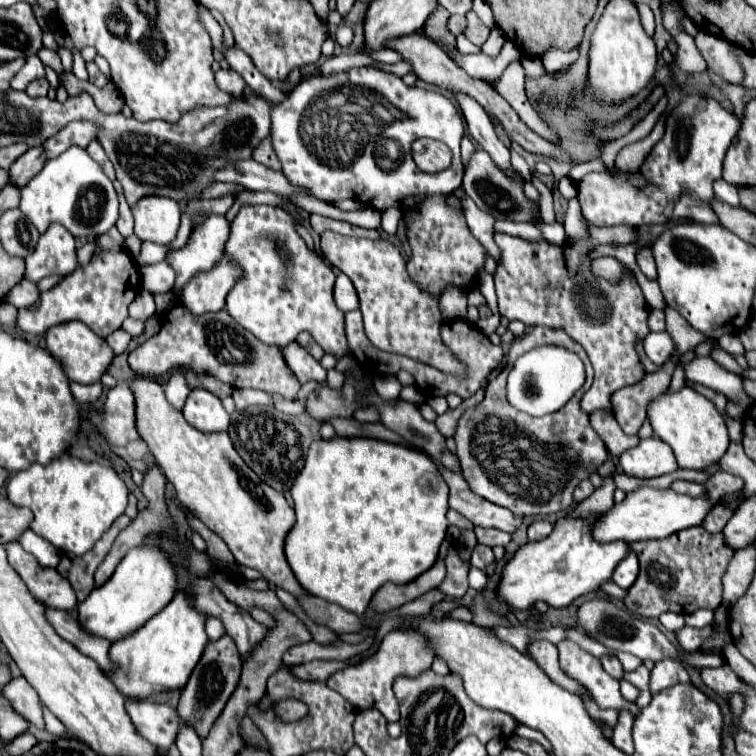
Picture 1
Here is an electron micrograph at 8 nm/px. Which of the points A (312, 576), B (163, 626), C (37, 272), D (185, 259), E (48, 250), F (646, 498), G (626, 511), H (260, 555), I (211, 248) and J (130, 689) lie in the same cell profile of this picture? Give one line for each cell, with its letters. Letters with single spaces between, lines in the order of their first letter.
A
B J
C E
D I
F G
H

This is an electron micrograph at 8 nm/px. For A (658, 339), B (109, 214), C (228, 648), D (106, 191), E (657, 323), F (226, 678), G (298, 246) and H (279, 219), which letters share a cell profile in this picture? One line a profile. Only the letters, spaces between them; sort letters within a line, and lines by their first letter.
A
B D
C F
E
G H

